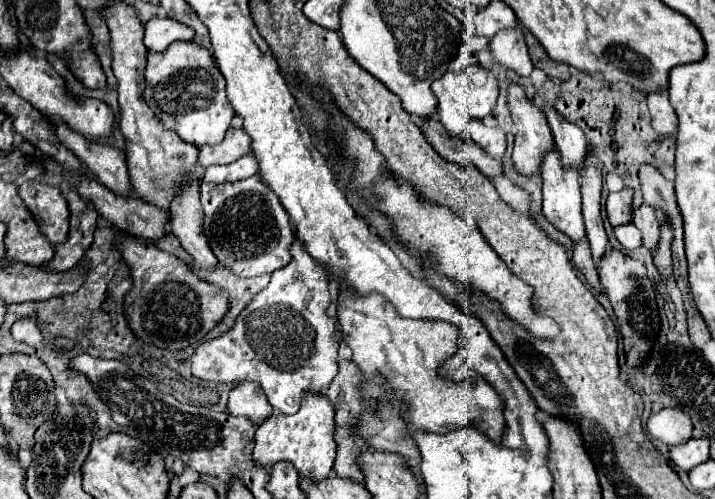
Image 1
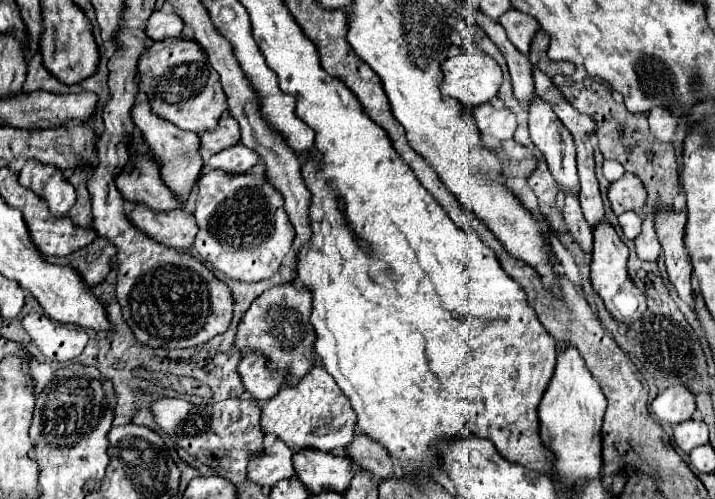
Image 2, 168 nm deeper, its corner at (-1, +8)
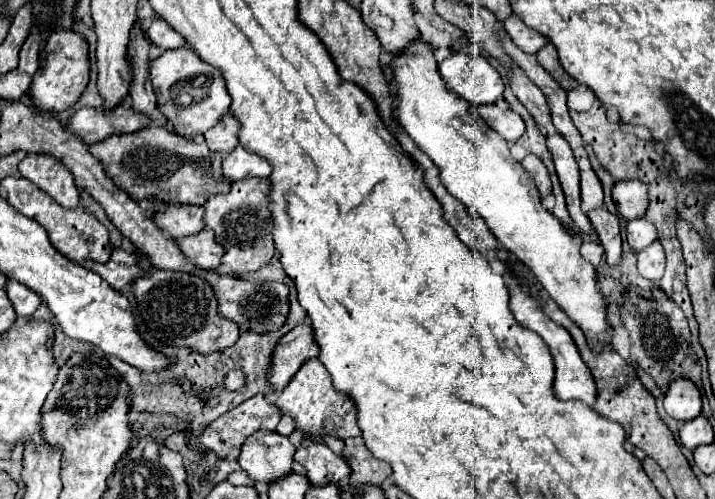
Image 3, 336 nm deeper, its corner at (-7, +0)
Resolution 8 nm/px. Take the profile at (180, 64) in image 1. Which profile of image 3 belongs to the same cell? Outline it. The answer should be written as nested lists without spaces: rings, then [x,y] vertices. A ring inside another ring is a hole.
[[[154,19],[150,23],[148,39],[160,49],[170,49],[150,61],[150,81],[158,97],[158,107],[172,121],[174,131],[182,137],[192,137],[194,133],[204,133],[214,127],[214,123],[218,123],[218,119],[230,109],[230,95],[220,71],[196,59],[196,53],[184,47],[184,37],[162,19]]]

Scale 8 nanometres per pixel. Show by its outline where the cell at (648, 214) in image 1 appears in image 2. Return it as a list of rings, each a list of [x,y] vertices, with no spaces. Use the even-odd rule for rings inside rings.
[[[642,215],[642,217],[644,217],[642,231],[634,239],[636,251],[638,251],[640,259],[644,259],[644,261],[656,261],[658,255],[660,255],[660,251],[662,251],[662,245],[658,241],[656,231],[654,231],[654,217],[652,215]]]

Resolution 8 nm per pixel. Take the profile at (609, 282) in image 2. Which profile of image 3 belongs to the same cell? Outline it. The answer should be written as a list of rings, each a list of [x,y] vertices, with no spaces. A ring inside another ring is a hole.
[[[608,209],[602,211],[592,211],[592,215],[588,215],[594,231],[598,233],[600,243],[604,245],[606,251],[606,261],[608,265],[618,265],[622,259],[622,239],[620,239],[620,225],[618,225],[618,217],[614,213],[610,213]]]

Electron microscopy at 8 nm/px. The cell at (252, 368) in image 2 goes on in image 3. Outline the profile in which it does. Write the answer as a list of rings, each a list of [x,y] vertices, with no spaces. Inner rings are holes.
[[[310,323],[298,325],[288,335],[284,335],[274,349],[272,365],[268,373],[268,381],[276,391],[282,391],[290,379],[296,375],[296,371],[302,367],[304,361],[318,357],[318,343],[314,341],[314,333]]]

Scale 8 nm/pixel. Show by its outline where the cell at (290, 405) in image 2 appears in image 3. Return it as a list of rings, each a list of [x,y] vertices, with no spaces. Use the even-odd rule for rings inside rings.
[[[318,357],[308,359],[300,371],[294,375],[294,379],[284,387],[280,393],[276,405],[290,413],[290,417],[296,421],[296,429],[300,429],[304,435],[322,441],[326,435],[346,439],[346,437],[358,437],[360,427],[356,423],[356,405],[346,395],[334,389],[332,377],[326,371],[326,367],[320,363]]]

